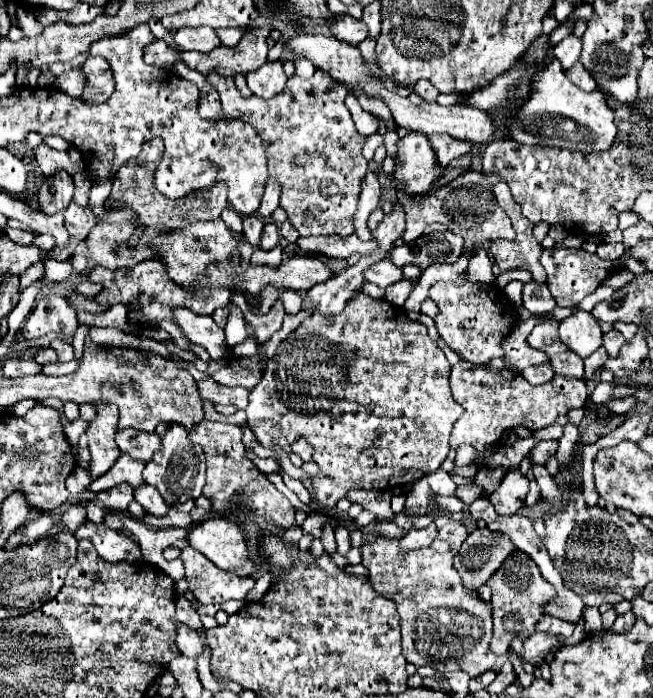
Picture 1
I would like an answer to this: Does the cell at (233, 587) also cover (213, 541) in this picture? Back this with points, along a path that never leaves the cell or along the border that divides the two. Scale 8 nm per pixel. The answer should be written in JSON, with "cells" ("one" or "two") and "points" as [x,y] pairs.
{"cells":"two","points":[[189,547],[206,556],[217,568],[225,572],[233,573],[240,577],[251,577]]}

